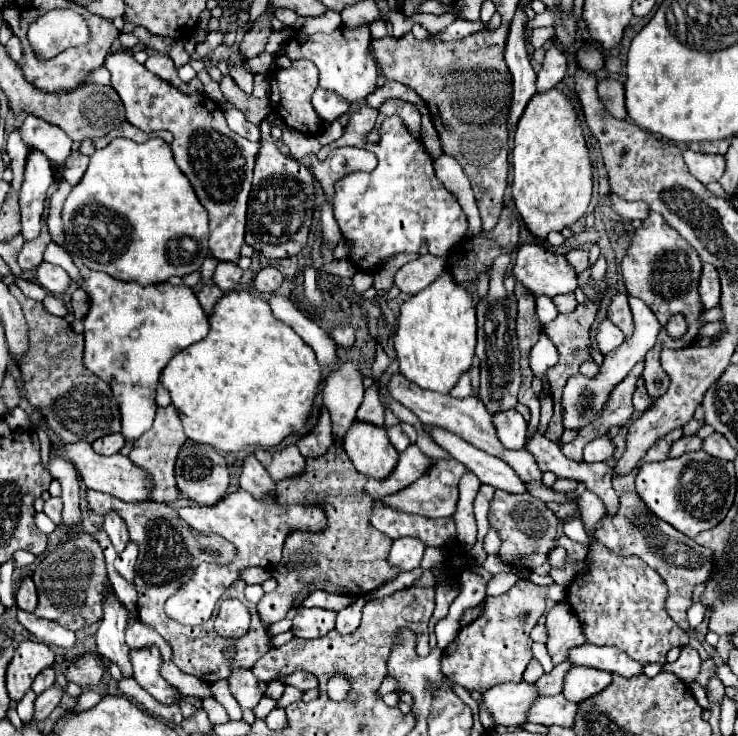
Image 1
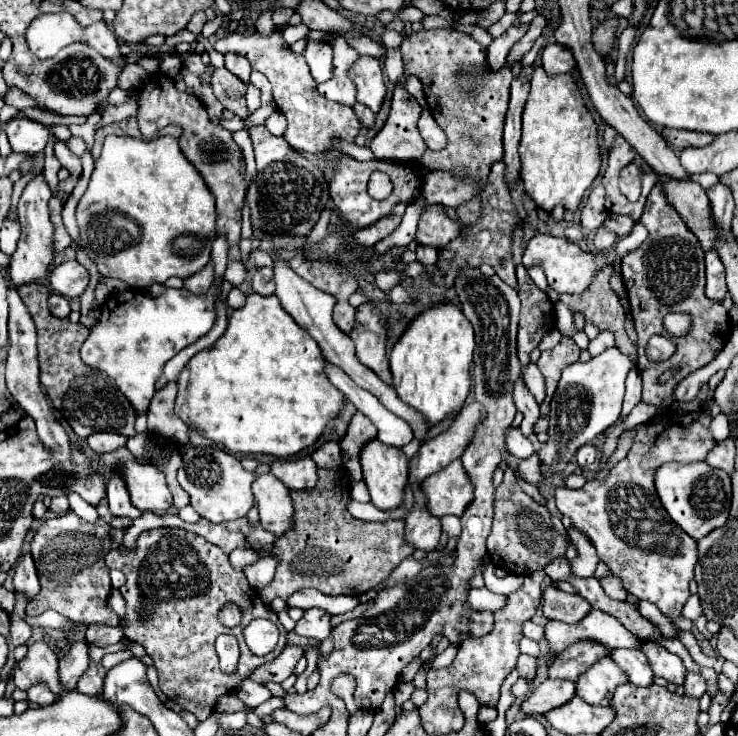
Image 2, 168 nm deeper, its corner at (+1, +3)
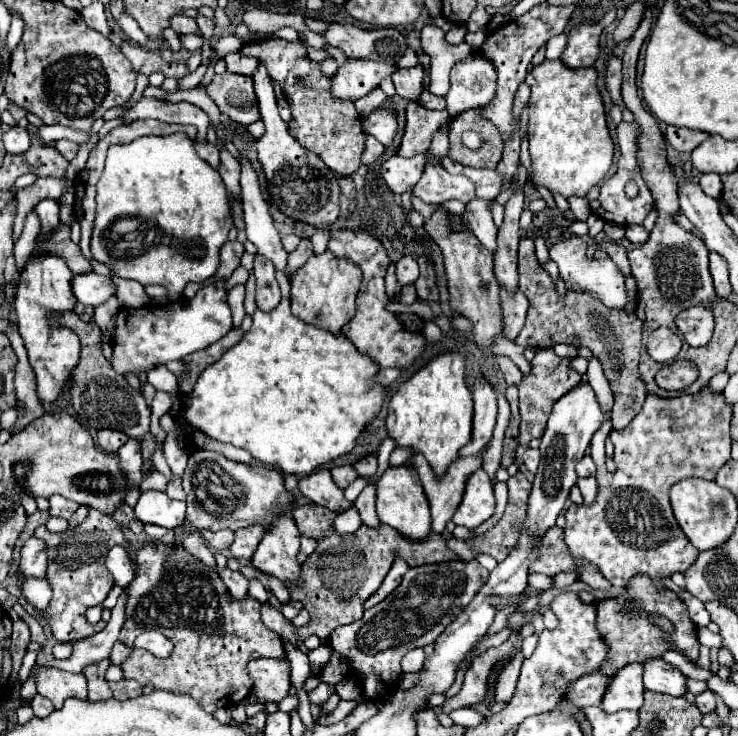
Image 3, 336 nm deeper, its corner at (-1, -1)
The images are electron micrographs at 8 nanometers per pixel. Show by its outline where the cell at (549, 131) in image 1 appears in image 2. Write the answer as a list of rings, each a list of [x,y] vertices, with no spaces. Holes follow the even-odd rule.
[[[536,67],[530,77],[532,89],[522,113],[520,179],[526,195],[542,211],[552,211],[556,205],[562,205],[566,211],[576,211],[586,189],[600,173],[598,125],[572,79],[570,73],[548,77],[542,67]]]

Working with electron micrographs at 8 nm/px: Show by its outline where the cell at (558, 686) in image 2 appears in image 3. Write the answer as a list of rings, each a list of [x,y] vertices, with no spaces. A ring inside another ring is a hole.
[[[590,673],[574,681],[566,693],[566,699],[576,707],[590,707],[602,703],[602,693],[606,693],[606,685],[610,683],[610,677],[604,673]]]

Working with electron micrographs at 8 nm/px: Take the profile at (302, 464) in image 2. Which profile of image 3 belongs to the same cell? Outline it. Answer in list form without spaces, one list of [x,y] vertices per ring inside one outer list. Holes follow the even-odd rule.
[[[318,469],[318,473],[312,473],[308,477],[300,479],[300,491],[306,495],[312,503],[334,509],[334,513],[344,513],[352,507],[352,503],[344,497],[344,489],[340,489],[328,469]]]

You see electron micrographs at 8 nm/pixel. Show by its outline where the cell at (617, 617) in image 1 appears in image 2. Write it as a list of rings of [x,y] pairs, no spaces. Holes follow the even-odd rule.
[[[642,641],[642,643],[644,643],[642,653],[646,653],[654,675],[664,677],[666,681],[672,681],[676,685],[682,685],[686,669],[684,669],[684,663],[680,661],[680,657],[676,657],[674,653],[664,649],[658,641]]]

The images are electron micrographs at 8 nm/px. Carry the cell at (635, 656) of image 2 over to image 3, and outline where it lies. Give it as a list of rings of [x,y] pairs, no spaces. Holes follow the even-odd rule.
[[[664,659],[644,661],[644,687],[654,693],[666,693],[672,697],[686,695],[686,677],[682,671]]]

